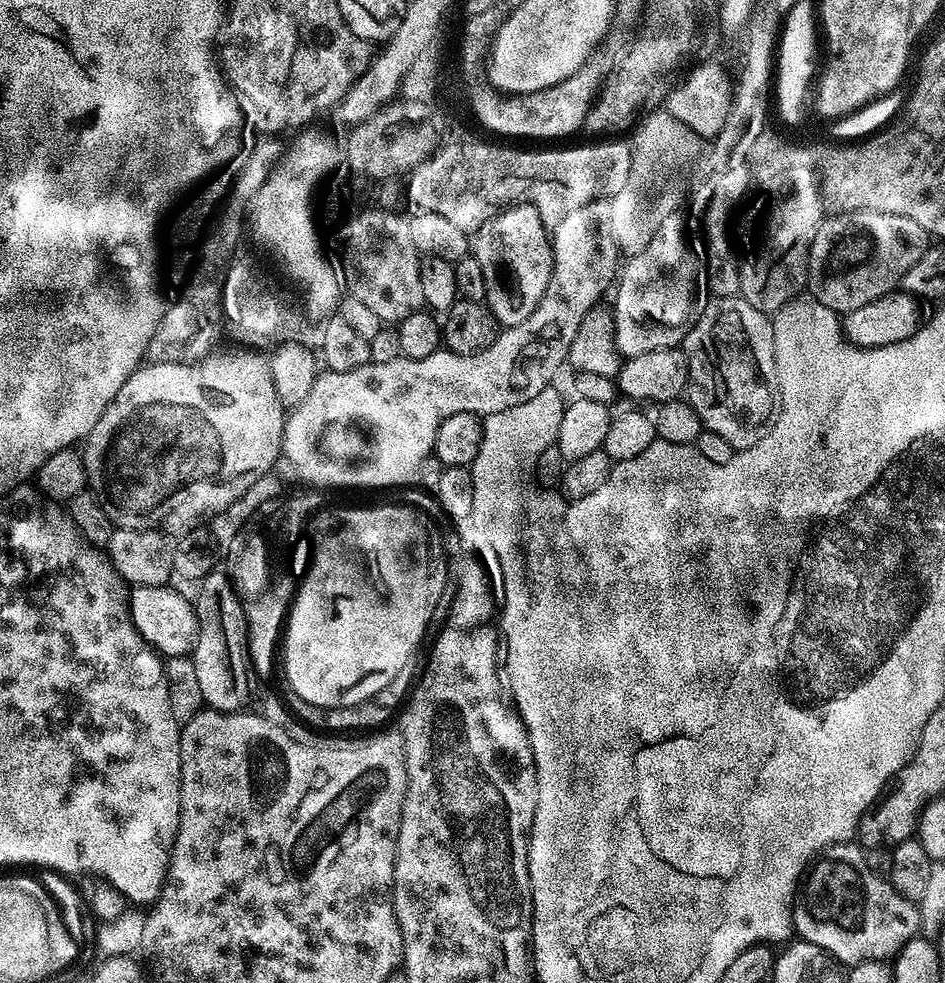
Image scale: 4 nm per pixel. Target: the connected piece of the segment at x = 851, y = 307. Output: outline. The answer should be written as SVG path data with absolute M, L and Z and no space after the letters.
M841 212L825 218L818 226L811 244L807 245L808 260L807 291L811 299L822 302L837 314L847 314L874 302L887 292L897 291L900 280L910 270L914 252L908 249L908 240L900 228L913 227L914 222L908 215L899 216L893 212Z

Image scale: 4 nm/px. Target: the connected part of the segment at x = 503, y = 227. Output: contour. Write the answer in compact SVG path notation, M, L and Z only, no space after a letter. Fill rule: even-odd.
M532 202L509 206L483 221L470 236L470 256L482 268L484 300L497 325L518 326L534 314L552 277L550 232Z

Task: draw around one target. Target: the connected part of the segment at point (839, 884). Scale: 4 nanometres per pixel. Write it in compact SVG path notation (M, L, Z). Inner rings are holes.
M859 843L829 844L811 861L792 902L792 926L795 935L826 950L841 965L851 966L871 960L891 961L906 946L917 939L921 931L920 910L913 901L907 900L892 888L892 881L871 872L864 865L865 849Z

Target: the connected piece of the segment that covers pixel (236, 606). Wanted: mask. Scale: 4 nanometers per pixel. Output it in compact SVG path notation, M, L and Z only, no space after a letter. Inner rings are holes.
M213 570L206 579L199 581L200 588L194 595L194 607L198 618L198 642L190 653L194 670L198 673L198 686L202 689L205 705L213 712L239 712L248 700L248 676L250 677L250 641L248 619L244 616L240 596L228 578L227 571Z

